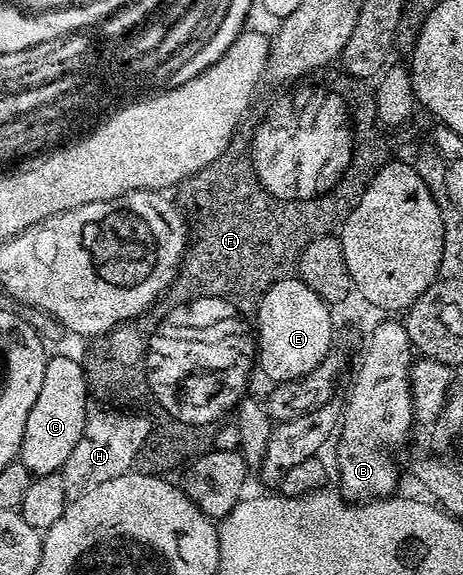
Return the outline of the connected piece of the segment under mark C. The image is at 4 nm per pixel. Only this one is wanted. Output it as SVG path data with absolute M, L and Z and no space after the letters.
M50 356L45 362L39 399L35 399L35 407L31 407L31 415L27 415L27 427L23 427L23 443L19 454L23 467L27 467L34 477L64 470L67 455L75 451L75 443L79 443L83 435L87 420L85 397L87 399L87 386L81 365L75 363L75 359Z

